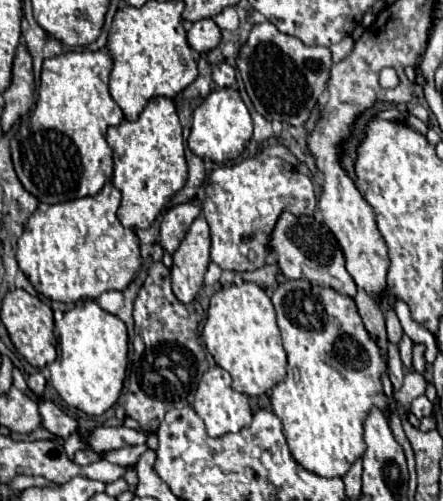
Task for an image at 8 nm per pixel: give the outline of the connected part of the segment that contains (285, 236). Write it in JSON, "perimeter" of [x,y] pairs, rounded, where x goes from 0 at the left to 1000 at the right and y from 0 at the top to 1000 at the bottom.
{"perimeter":[[[639,423],[621,447],[621,459],[612,463],[603,499],[621,507],[621,527],[643,555],[679,555],[716,571],[747,571],[779,591],[806,587],[806,567],[779,539],[779,515],[765,499],[765,487],[738,451],[707,431],[666,431],[657,423]]]}

